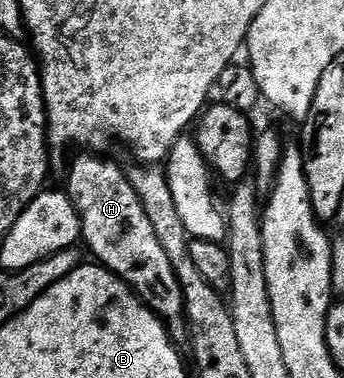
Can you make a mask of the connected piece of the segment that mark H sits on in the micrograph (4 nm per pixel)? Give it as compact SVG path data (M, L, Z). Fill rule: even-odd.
M79 154L71 164L71 173L67 176L65 191L71 197L71 202L79 212L79 230L82 243L87 243L86 251L92 252L94 259L102 267L111 271L114 276L127 283L128 288L147 305L150 312L154 312L171 333L171 339L176 345L183 346L188 343L189 329L183 314L183 295L177 274L169 262L169 254L161 250L161 242L157 242L157 234L149 223L145 214L145 206L141 206L141 198L133 190L126 171L118 168L111 160L102 160L99 154Z

